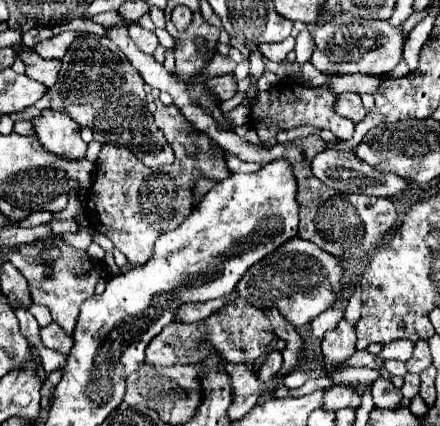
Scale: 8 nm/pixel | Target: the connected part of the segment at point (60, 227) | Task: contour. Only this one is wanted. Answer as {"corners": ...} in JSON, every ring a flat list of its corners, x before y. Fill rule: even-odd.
{"corners":[[52,220,50,222,50,226,52,226,52,232,54,234,64,234,64,232,78,232,78,224,72,220,72,222,68,222,68,220]]}

